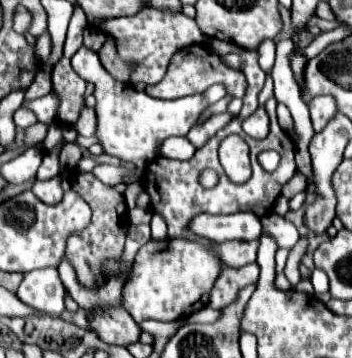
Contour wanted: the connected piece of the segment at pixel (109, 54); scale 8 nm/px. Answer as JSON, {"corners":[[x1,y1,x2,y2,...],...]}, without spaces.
{"corners":[[106,35,106,43,102,45,102,49,98,51,98,57,100,57,100,63,102,67,116,79,116,81,122,81,122,83,128,83,128,67,120,61,120,57,116,55,116,45,110,38,110,35]]}

